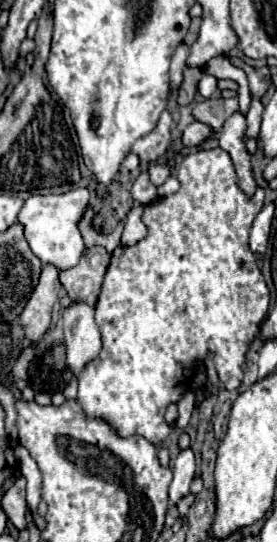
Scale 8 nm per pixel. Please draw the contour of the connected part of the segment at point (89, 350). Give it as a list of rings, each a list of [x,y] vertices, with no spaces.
[[[72,302],[64,314],[64,342],[66,342],[66,364],[74,372],[74,380],[64,388],[64,396],[76,398],[78,372],[98,356],[102,348],[100,328],[94,320],[94,308],[86,302]]]

